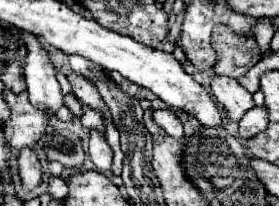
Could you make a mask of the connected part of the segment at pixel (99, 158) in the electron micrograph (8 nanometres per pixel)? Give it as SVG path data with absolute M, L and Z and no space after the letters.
M98 132L90 134L88 154L90 154L90 160L94 162L96 170L102 170L102 162L112 162L112 150L110 150L108 142Z

